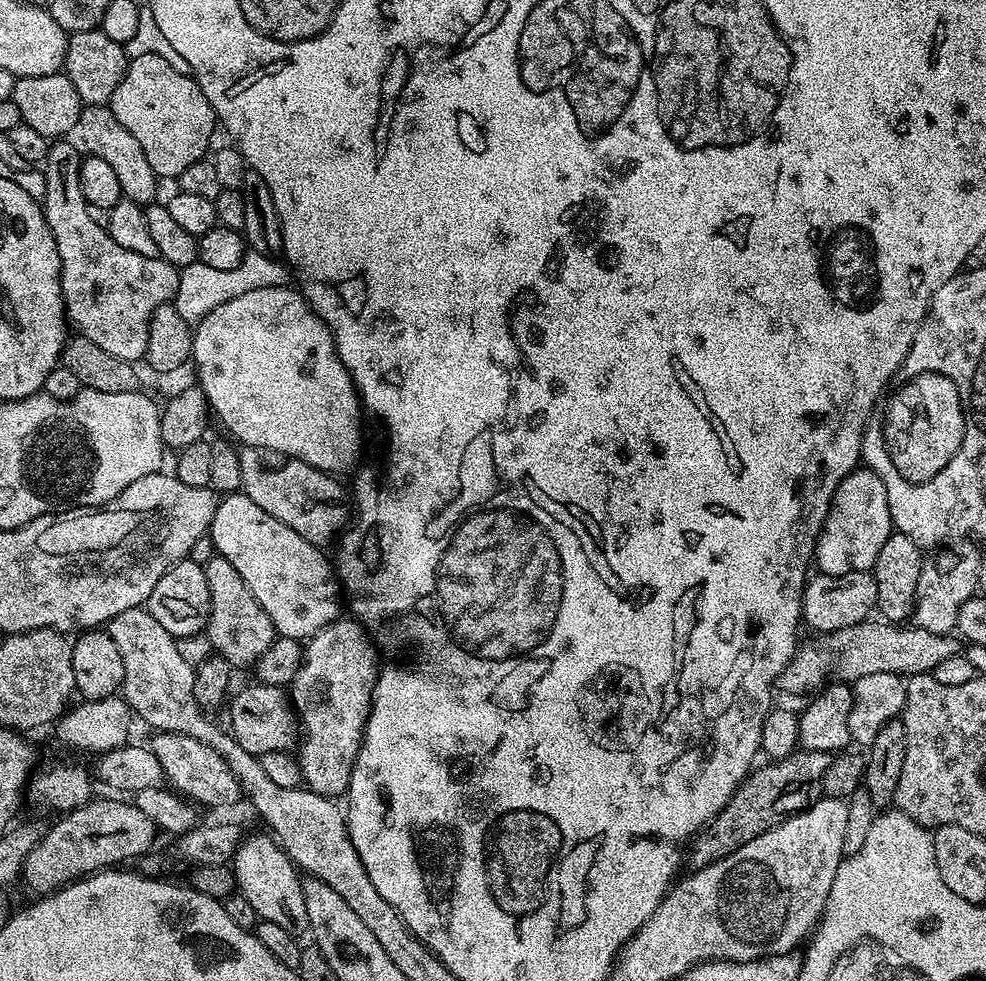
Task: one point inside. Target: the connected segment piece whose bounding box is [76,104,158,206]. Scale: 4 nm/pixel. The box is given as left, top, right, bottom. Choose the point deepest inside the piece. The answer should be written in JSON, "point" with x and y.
{"point":[101,135]}

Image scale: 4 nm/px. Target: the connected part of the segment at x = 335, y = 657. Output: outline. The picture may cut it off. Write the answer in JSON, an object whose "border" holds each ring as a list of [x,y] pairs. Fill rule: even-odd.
{"border":[[[337,618],[308,637],[303,645],[296,677],[290,685],[290,704],[302,729],[302,739],[298,744],[300,775],[311,792],[329,798],[340,798],[347,793],[356,755],[364,740],[364,727],[368,721],[368,711],[372,708],[372,691],[378,671],[378,652],[369,633],[355,619],[344,619]]]}

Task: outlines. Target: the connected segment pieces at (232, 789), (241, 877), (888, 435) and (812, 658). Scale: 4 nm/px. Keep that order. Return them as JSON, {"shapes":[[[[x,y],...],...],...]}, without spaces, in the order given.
{"shapes":[[[[159,731],[152,737],[154,738],[150,741],[150,747],[163,768],[165,781],[179,795],[197,805],[209,804],[212,808],[220,808],[223,804],[232,804],[236,799],[241,799],[239,780],[230,770],[230,766],[226,766],[223,758],[210,750],[210,746],[177,732]]],[[[245,835],[232,853],[230,867],[236,876],[238,895],[254,906],[260,920],[282,926],[293,934],[303,933],[308,927],[308,919],[301,873],[275,839],[271,835],[263,835]]],[[[936,372],[906,374],[906,378],[892,380],[886,399],[877,403],[873,408],[872,417],[868,419],[868,425],[864,427],[864,432],[870,432],[870,426],[876,432],[880,432],[880,448],[886,454],[886,458],[890,458],[894,466],[898,466],[898,470],[900,470],[898,474],[902,476],[902,480],[928,478],[930,474],[940,470],[952,458],[952,454],[958,446],[958,440],[960,440],[962,422],[960,422],[956,390],[948,380],[938,378]]],[[[896,622],[872,623],[855,624],[846,630],[817,635],[813,644],[801,643],[792,655],[786,670],[782,670],[778,681],[779,691],[781,688],[792,696],[800,696],[808,691],[811,693],[821,683],[819,682],[820,672],[829,672],[832,678],[840,682],[854,682],[866,674],[879,672],[905,678],[917,676],[923,672],[930,674],[934,666],[938,666],[938,662],[957,655],[955,635],[939,636],[930,634],[928,630],[915,626],[901,626]]]]}

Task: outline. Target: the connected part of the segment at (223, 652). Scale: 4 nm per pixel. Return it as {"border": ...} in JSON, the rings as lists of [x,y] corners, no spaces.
{"border":[[[214,554],[202,567],[206,576],[206,586],[210,588],[210,612],[206,634],[212,643],[213,653],[226,658],[233,666],[254,665],[277,638],[274,622],[270,622],[270,614],[262,610],[258,598],[250,594],[250,586],[242,582],[242,574],[238,574],[238,570],[234,570],[234,566],[226,562],[226,558]]]}

